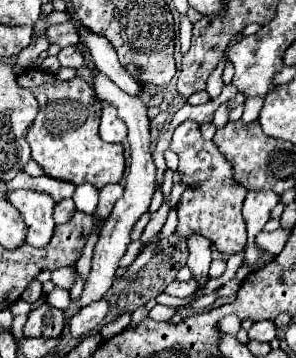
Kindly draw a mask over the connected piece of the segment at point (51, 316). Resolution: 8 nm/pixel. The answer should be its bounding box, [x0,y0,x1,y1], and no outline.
[23,304,63,338]

